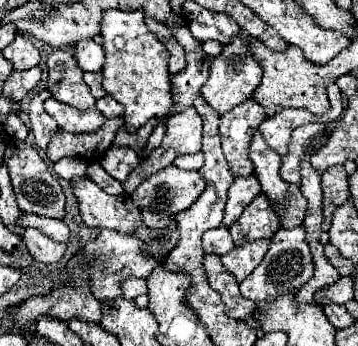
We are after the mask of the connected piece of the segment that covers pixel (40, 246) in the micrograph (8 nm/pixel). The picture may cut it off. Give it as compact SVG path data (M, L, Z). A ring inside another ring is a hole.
M25 228L23 234L23 242L29 250L29 254L41 262L41 264L53 264L59 262L67 250L67 246L63 242L55 242L49 236L45 236L41 230L37 228Z

